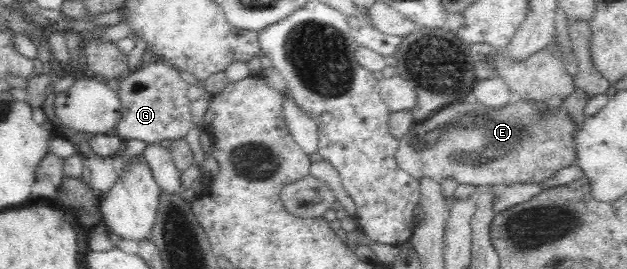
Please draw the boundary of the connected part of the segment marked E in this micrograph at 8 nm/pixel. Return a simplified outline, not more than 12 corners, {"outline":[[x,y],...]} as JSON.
{"outline":[[449,103],[398,139],[419,181],[540,184],[576,159],[566,109]]}

